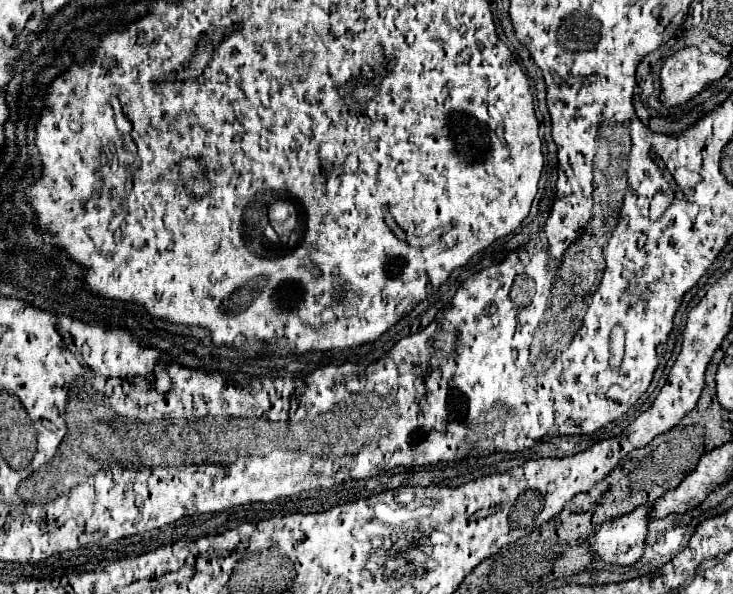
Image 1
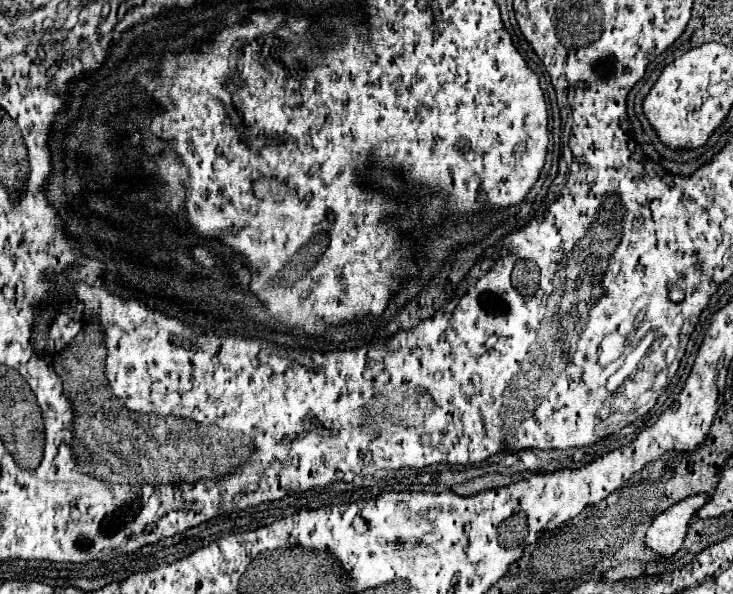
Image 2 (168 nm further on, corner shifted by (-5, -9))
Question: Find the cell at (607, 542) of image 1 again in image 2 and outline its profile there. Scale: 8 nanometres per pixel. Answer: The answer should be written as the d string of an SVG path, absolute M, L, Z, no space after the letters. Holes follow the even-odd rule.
M706 493L692 495L692 497L672 505L668 511L664 511L664 515L658 515L652 521L652 525L648 527L646 545L664 557L670 557L676 551L680 551L696 511L700 507L704 507L704 503L708 499L710 499L710 495L706 495Z

